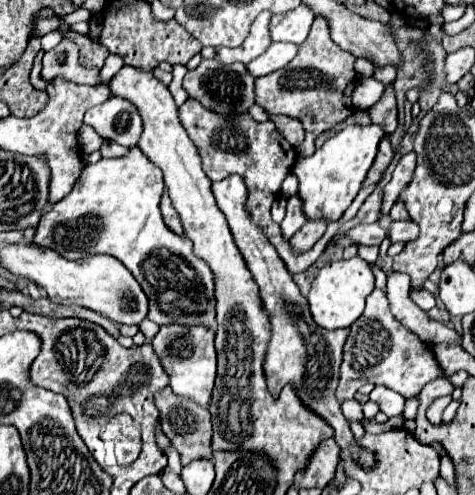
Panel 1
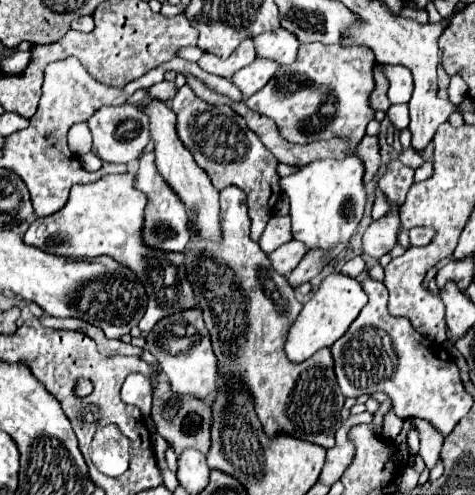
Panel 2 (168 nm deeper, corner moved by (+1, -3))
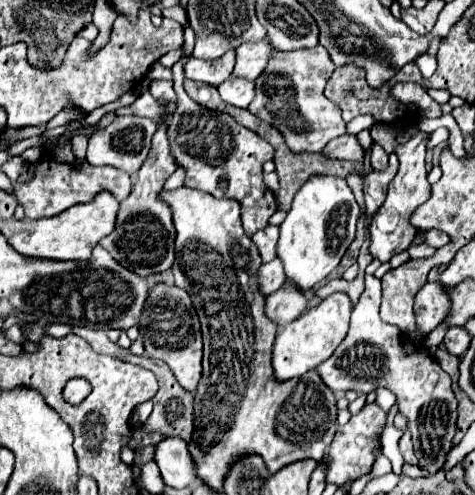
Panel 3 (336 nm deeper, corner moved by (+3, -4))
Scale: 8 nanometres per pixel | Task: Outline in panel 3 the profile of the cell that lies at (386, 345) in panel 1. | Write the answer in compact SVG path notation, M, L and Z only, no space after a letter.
M375 275L365 277L365 291L359 297L347 337L335 349L335 353L317 367L317 373L335 393L355 389L359 395L367 395L379 387L387 387L397 395L399 413L409 419L409 431L413 435L419 467L429 473L437 473L445 465L445 457L453 447L457 399L451 389L451 377L441 369L435 357L423 349L411 353L405 351L405 341L395 325L381 321L381 279Z

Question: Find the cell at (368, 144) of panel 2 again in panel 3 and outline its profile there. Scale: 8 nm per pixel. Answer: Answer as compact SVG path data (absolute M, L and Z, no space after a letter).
M341 135L333 141L329 141L329 145L323 149L323 153L327 157L349 159L349 161L357 161L357 163L361 163L365 159L365 151L359 145L359 139L356 135Z

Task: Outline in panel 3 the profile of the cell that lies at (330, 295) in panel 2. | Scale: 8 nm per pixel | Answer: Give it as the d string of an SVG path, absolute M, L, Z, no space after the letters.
M333 293L327 299L323 299L319 305L307 309L301 317L295 321L289 321L279 329L279 335L275 339L273 347L273 369L275 377L285 381L293 377L301 377L305 371L315 369L319 363L329 359L337 345L345 339L349 329L349 317L353 311L353 303L347 293Z

